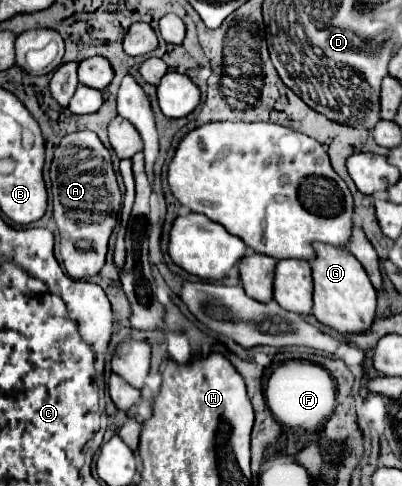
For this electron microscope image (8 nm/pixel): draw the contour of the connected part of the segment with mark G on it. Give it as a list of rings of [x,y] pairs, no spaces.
[[[314,244],[316,258],[310,262],[312,278],[314,278],[314,308],[312,314],[318,322],[330,326],[340,334],[360,334],[370,332],[376,318],[378,292],[372,282],[368,282],[368,274],[350,252],[338,250],[336,246]]]

